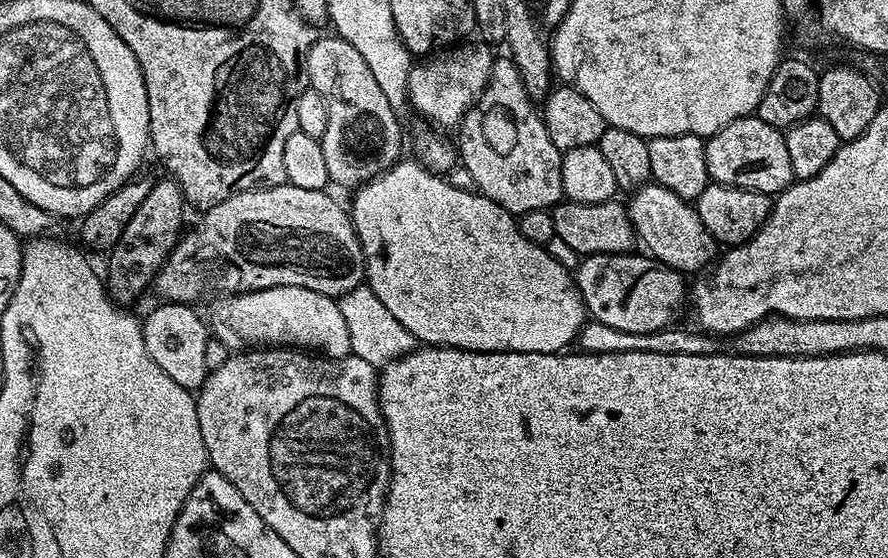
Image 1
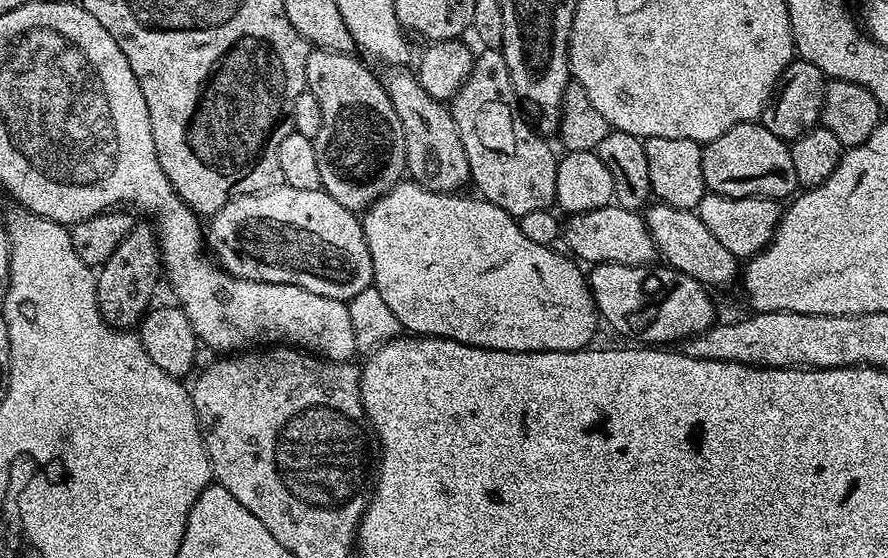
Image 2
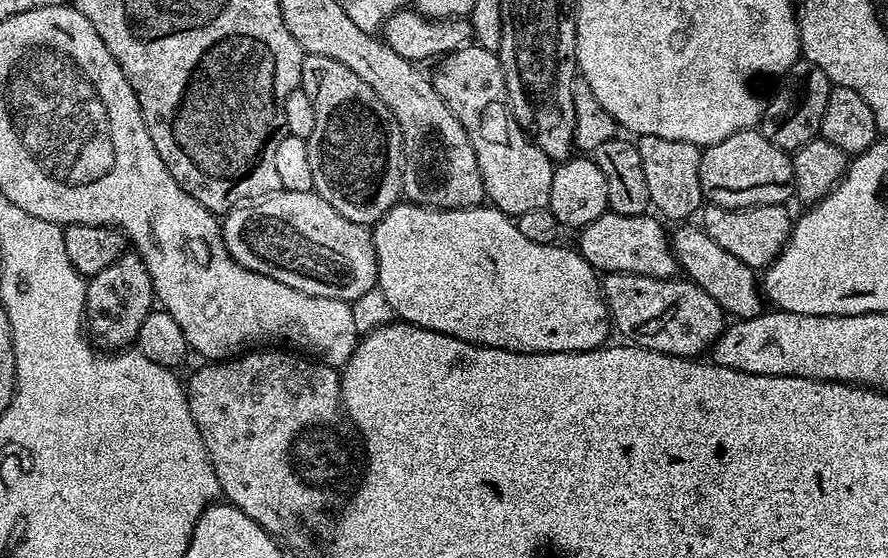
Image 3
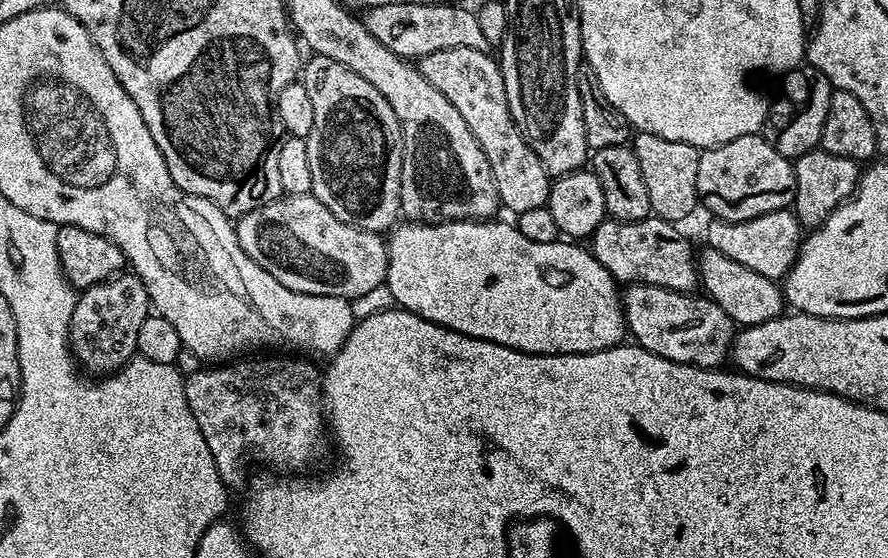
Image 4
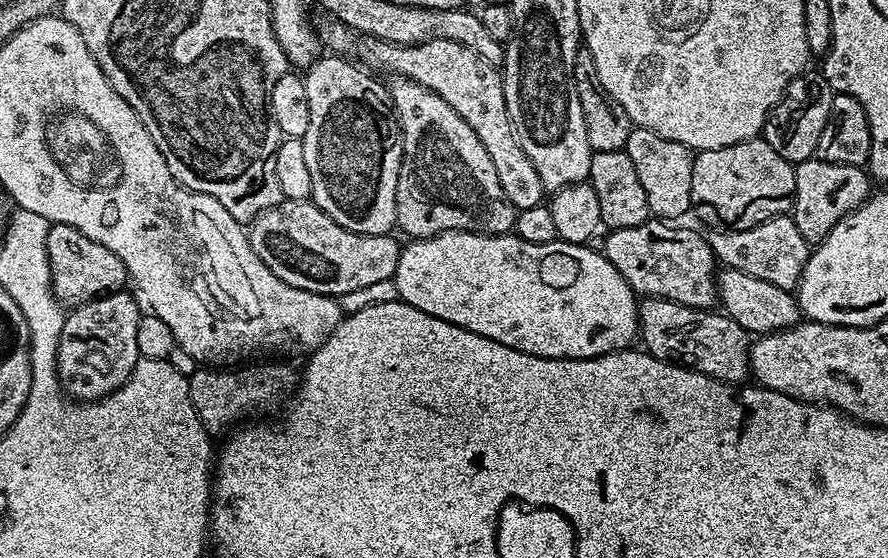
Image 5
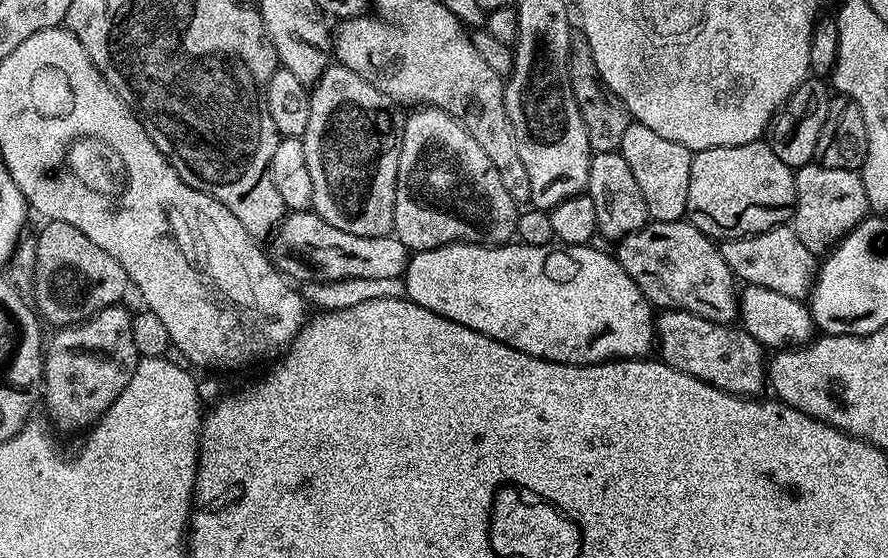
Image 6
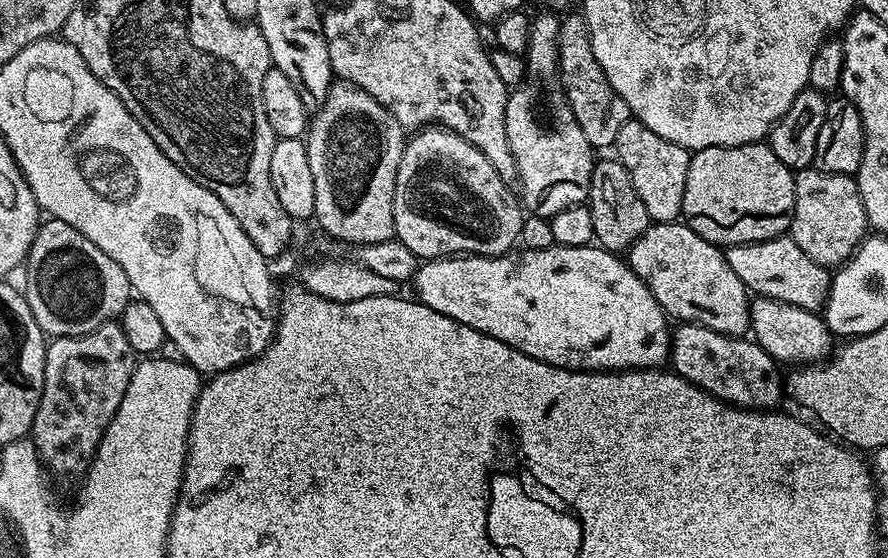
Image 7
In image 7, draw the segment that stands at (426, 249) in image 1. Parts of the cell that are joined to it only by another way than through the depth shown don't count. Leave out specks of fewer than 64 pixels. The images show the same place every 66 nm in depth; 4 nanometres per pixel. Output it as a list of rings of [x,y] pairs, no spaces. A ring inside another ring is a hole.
[[[553,246],[546,250],[513,250],[503,256],[441,256],[438,260],[423,261],[417,267],[414,277],[416,284],[415,299],[430,306],[430,310],[438,310],[438,314],[446,314],[446,318],[454,318],[454,322],[462,322],[490,338],[498,338],[498,342],[506,342],[506,346],[514,346],[514,350],[524,352],[538,362],[546,362],[550,366],[569,368],[572,372],[627,372],[629,370],[643,370],[645,368],[660,368],[669,359],[672,347],[672,332],[669,317],[658,306],[654,294],[634,274],[634,270],[617,253],[607,252],[599,246],[586,248],[561,248]]]

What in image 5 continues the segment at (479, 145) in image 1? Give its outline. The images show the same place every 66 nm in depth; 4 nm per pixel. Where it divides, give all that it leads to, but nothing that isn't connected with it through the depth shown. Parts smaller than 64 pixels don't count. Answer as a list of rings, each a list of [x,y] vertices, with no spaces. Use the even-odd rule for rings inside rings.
[[[368,38],[363,43],[365,50],[386,71],[393,72],[393,77],[413,80],[438,94],[438,98],[451,106],[470,126],[470,130],[478,134],[482,146],[486,146],[490,154],[490,162],[494,162],[494,170],[498,170],[498,182],[502,182],[506,198],[516,209],[530,210],[530,206],[542,203],[546,196],[542,180],[538,178],[538,170],[534,170],[534,162],[526,158],[526,150],[522,150],[516,137],[512,119],[506,110],[504,81],[497,65],[487,64],[478,54],[474,54],[474,50],[453,40],[431,40],[402,46]]]

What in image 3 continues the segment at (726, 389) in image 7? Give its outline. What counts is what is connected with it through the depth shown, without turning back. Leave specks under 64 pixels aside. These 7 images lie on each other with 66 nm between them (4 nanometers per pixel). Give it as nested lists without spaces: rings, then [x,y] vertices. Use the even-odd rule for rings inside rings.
[[[610,272],[603,277],[602,291],[608,304],[610,324],[638,348],[649,348],[667,356],[700,358],[724,332],[723,308],[692,280],[687,278],[650,278],[629,272]]]

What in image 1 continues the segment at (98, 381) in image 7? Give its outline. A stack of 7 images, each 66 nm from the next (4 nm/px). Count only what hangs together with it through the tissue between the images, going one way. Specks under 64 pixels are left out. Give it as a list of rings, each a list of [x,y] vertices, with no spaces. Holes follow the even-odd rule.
[[[171,178],[157,179],[152,185],[150,194],[146,194],[146,199],[142,201],[142,206],[138,206],[138,210],[134,210],[134,218],[130,218],[130,222],[126,225],[126,230],[122,230],[122,238],[107,253],[108,259],[108,276],[106,272],[106,291],[117,304],[121,306],[131,305],[131,300],[136,300],[144,292],[144,287],[151,285],[155,281],[156,275],[160,273],[160,268],[164,265],[168,256],[176,247],[176,241],[182,235],[184,224],[184,208],[186,209],[186,201],[182,190]]]

